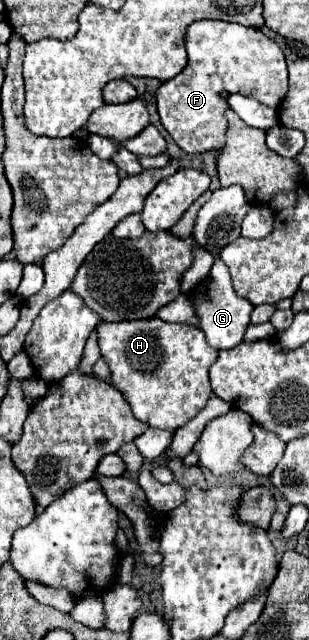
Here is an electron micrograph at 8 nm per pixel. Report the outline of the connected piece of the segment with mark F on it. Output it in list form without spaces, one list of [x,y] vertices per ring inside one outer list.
[[[197,20],[189,24],[185,32],[185,48],[188,56],[187,66],[175,78],[163,82],[157,92],[161,124],[184,152],[195,154],[219,150],[225,142],[227,120],[223,112],[227,102],[219,98],[219,92],[241,94],[271,108],[279,108],[287,96],[287,64],[283,58],[283,50],[257,28],[245,28],[241,24],[231,24],[223,20]]]

